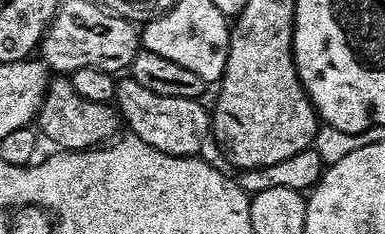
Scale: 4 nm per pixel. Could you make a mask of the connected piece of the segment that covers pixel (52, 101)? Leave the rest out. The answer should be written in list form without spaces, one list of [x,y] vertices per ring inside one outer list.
[[[56,74],[48,81],[48,88],[44,92],[44,100],[40,103],[40,111],[36,114],[34,124],[39,135],[56,144],[52,146],[57,149],[81,152],[83,148],[99,148],[109,143],[117,135],[116,127],[121,127],[122,120],[112,104],[99,104],[90,102],[90,98],[82,98],[82,94],[74,90],[67,75]]]

